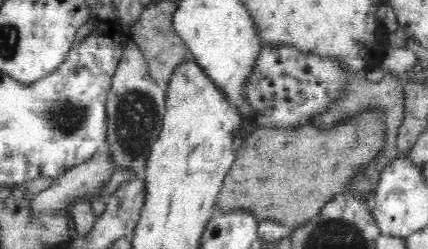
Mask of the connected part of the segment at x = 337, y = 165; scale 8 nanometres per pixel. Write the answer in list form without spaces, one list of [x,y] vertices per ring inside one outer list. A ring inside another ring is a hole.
[[[364,113],[329,131],[312,125],[282,132],[257,128],[243,140],[224,186],[214,200],[214,210],[246,210],[257,221],[278,220],[294,228],[314,218],[324,202],[344,190],[352,170],[370,160],[382,144],[384,123],[378,113]],[[236,180],[240,186],[236,188]],[[238,190],[238,196],[236,196]]]

